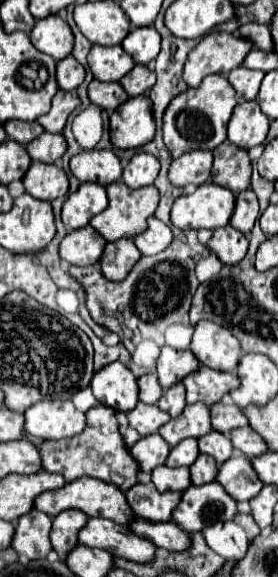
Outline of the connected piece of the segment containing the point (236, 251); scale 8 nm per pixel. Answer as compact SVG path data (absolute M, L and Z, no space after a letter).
M231 225L215 229L213 237L209 239L207 247L219 257L223 265L235 265L239 263L249 247L249 241L245 239L243 233L235 231Z

